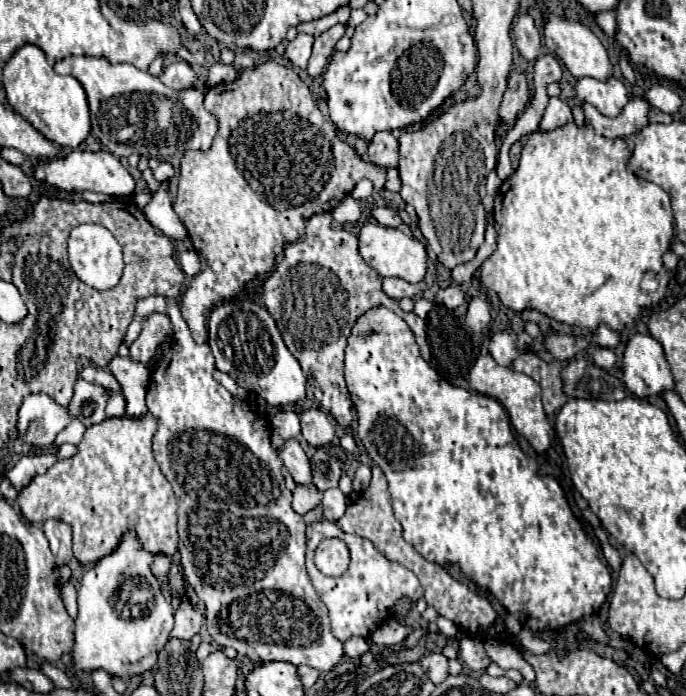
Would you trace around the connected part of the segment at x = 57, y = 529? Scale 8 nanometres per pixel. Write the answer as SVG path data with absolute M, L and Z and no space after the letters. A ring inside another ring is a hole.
M46 520L44 534L50 542L56 564L58 566L68 564L74 558L74 554L72 554L72 528L68 524L64 524L62 520Z

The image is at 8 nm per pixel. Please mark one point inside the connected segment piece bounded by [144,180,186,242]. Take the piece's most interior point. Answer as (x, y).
(159, 211)

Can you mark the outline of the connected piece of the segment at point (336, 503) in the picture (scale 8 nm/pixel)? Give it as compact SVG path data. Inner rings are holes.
M330 488L322 496L324 518L330 522L338 522L346 512L346 496L338 488Z

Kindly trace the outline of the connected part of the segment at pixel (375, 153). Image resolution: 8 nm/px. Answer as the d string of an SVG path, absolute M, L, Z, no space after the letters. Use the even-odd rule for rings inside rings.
M376 132L376 136L368 142L368 158L386 168L398 166L398 140L392 132Z

